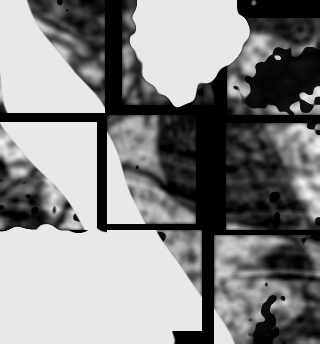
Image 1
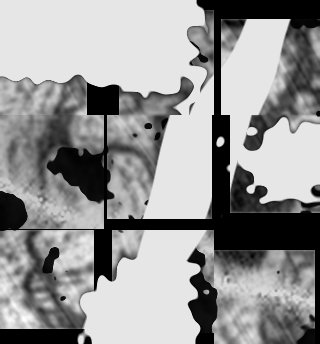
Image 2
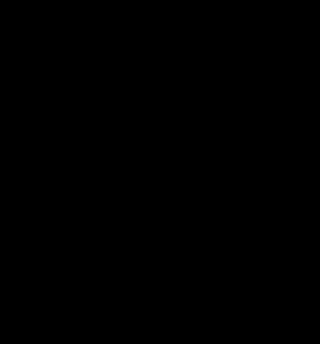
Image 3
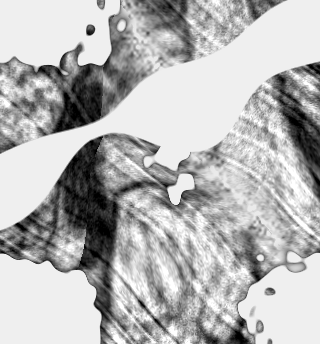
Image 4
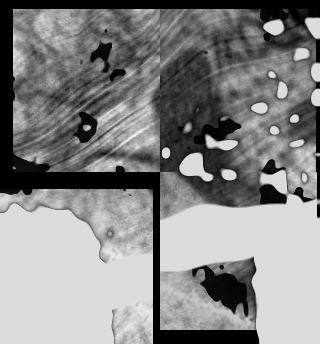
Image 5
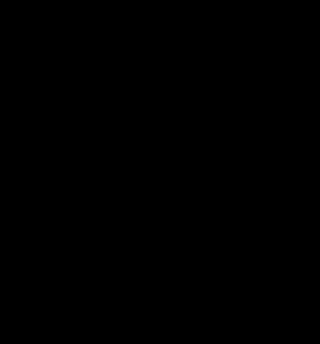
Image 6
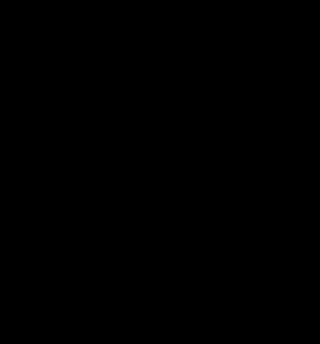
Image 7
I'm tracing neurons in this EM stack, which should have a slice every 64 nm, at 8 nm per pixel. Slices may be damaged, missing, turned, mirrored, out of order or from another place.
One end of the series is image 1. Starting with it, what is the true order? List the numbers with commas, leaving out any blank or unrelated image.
1, 5, 2, 4

